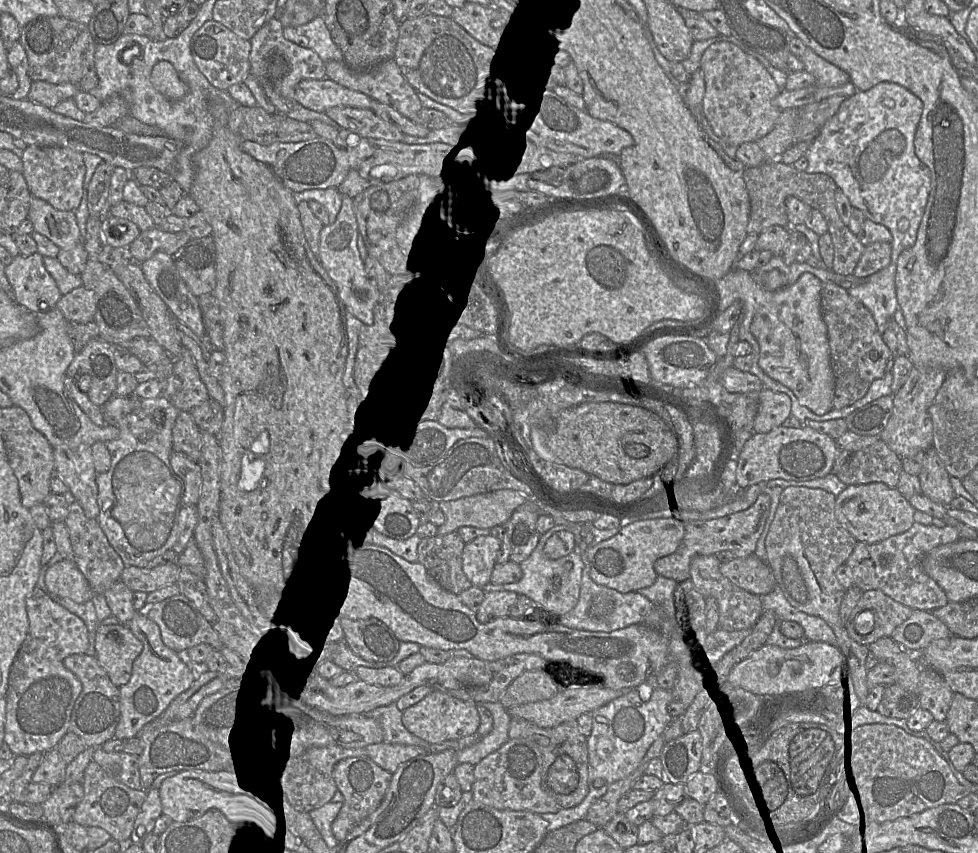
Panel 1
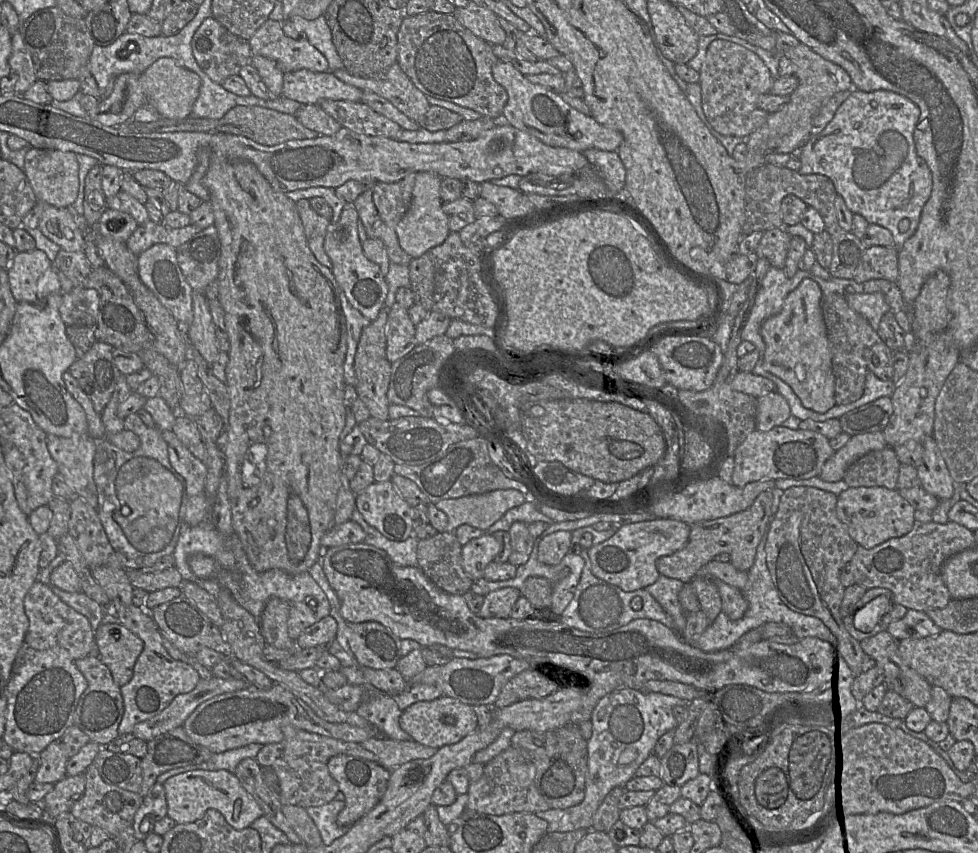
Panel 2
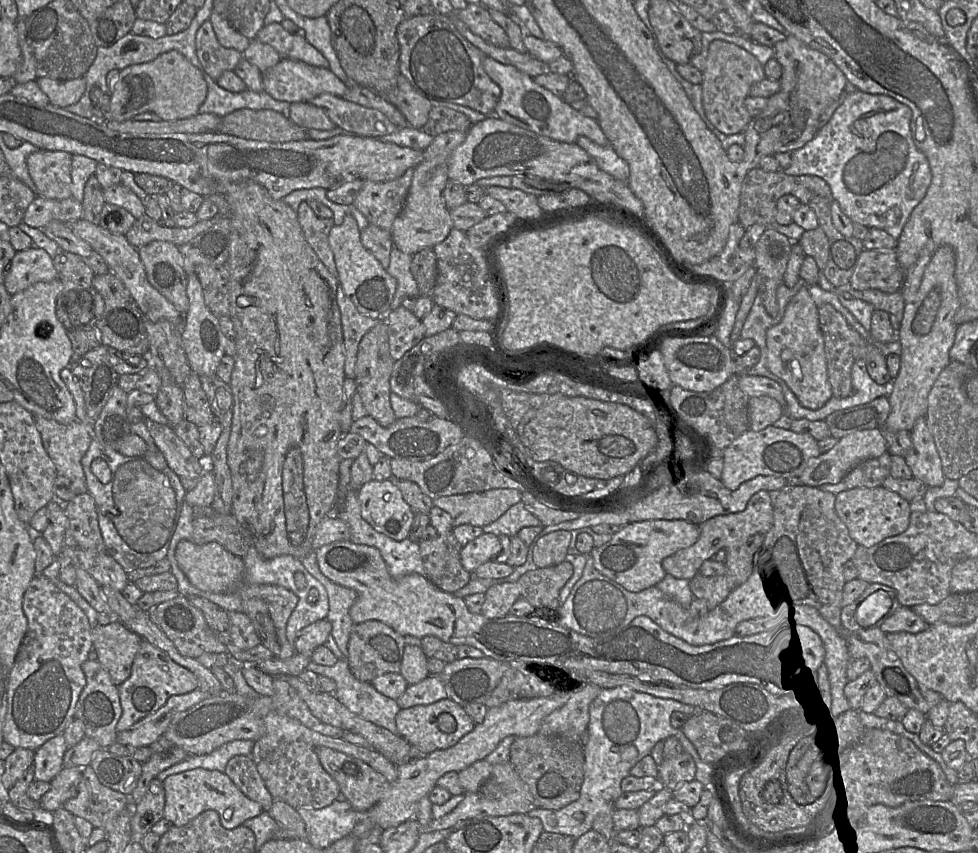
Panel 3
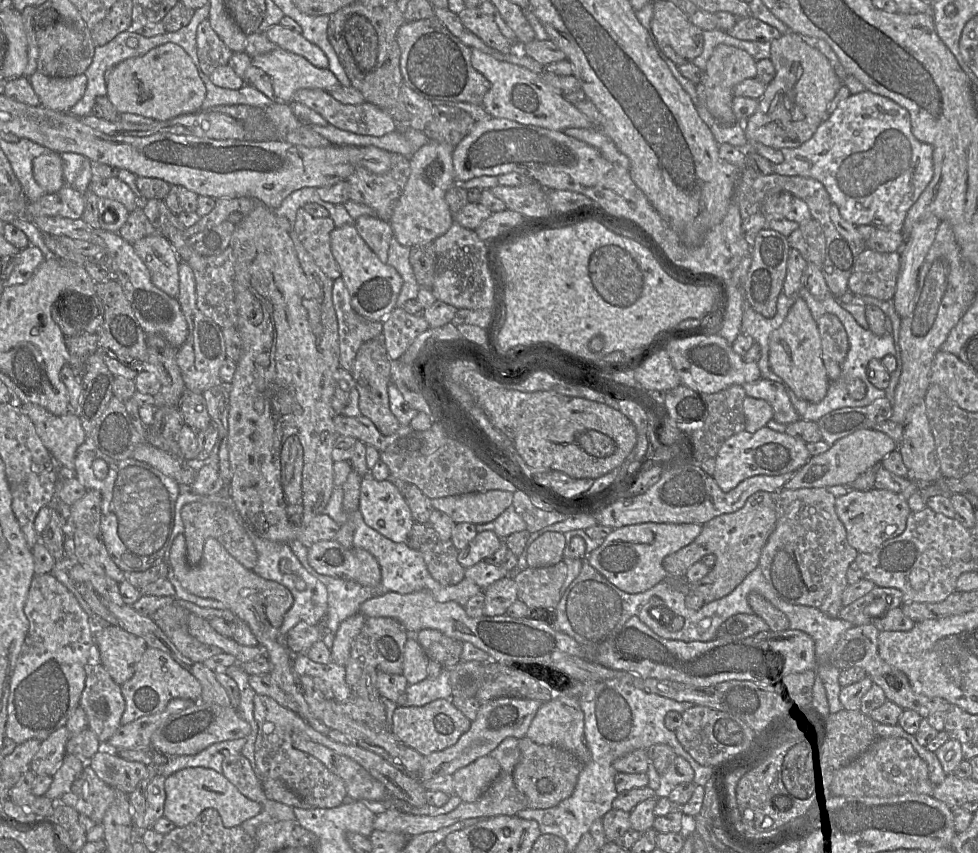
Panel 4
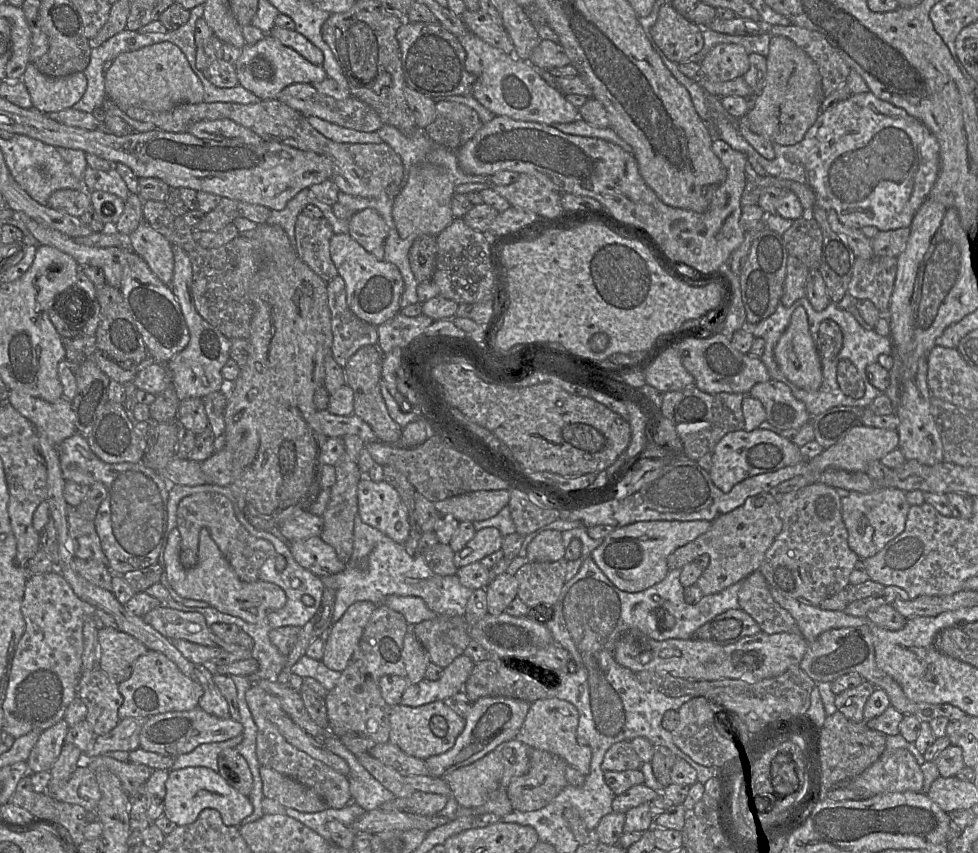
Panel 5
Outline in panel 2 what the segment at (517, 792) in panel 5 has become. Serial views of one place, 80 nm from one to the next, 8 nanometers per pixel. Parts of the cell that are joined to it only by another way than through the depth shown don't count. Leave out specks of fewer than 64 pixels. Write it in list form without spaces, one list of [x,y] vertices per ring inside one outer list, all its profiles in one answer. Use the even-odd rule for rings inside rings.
[[[566,724],[545,732],[515,731],[510,744],[529,753],[536,769],[535,786],[553,809],[569,808],[584,799],[588,764],[587,745],[588,741],[577,724]]]

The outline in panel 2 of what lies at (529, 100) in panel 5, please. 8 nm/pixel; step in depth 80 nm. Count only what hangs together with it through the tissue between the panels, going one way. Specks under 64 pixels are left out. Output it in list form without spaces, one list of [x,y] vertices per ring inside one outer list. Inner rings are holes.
[[[497,61],[492,67],[494,80],[508,94],[508,101],[502,112],[502,120],[526,132],[551,147],[562,147],[583,153],[587,149],[617,151],[623,135],[597,123],[592,116],[586,116],[572,108],[560,95],[543,86],[533,84],[512,65]]]

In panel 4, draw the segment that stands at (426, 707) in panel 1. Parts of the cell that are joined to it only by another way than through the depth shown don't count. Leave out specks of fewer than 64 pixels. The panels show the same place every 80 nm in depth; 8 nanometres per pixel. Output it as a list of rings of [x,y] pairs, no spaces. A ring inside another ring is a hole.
[[[437,699],[424,706],[398,705],[392,716],[390,731],[405,745],[422,756],[427,756],[456,744],[470,726],[471,720],[458,710],[450,699]]]

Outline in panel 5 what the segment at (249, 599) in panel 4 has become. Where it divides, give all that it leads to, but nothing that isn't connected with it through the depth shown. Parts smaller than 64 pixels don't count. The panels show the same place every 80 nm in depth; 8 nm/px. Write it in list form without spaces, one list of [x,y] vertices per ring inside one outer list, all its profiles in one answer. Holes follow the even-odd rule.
[[[174,528],[168,536],[164,549],[165,572],[170,586],[183,598],[204,601],[210,607],[239,617],[249,624],[262,622],[270,613],[278,611],[286,604],[287,596],[279,586],[260,579],[252,583],[241,581],[207,529],[200,531],[198,562],[194,568],[183,567],[180,553],[181,535],[178,529]]]

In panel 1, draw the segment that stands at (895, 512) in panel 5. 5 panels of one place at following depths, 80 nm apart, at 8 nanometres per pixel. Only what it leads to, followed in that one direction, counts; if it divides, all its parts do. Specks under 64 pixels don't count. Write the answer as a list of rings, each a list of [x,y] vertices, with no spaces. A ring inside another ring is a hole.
[[[881,482],[848,485],[836,496],[835,515],[840,524],[857,540],[874,544],[906,532],[914,520],[915,508],[898,491]]]

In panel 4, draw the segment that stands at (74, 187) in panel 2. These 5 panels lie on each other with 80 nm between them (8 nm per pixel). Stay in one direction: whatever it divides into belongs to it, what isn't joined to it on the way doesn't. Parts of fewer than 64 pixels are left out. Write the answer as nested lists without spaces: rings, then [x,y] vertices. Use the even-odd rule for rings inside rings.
[[[51,151],[41,154],[32,161],[34,179],[45,194],[55,193],[65,185],[63,161],[60,154]]]

